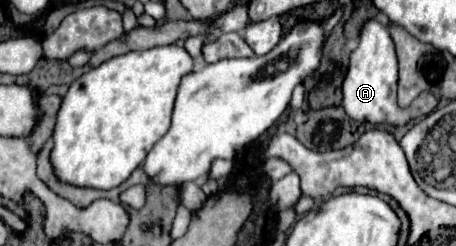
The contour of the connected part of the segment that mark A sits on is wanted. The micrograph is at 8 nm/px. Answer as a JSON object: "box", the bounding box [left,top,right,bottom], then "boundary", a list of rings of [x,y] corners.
{"box":[342,20,438,124],"boundary":[[[366,20],[360,32],[360,44],[350,54],[350,66],[342,84],[342,106],[356,122],[370,124],[406,124],[412,118],[428,116],[438,106],[438,98],[430,92],[420,94],[408,108],[400,108],[397,104],[398,60],[394,52],[394,42],[390,32],[378,20]]]}

